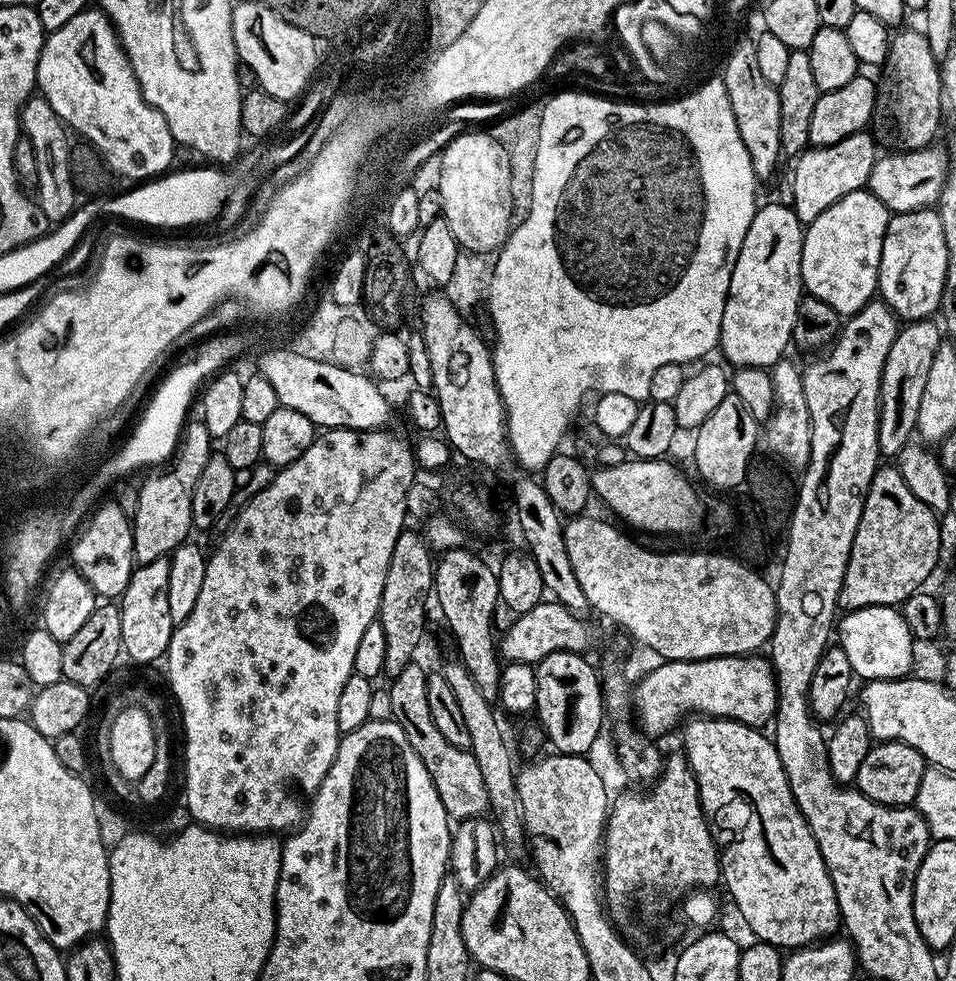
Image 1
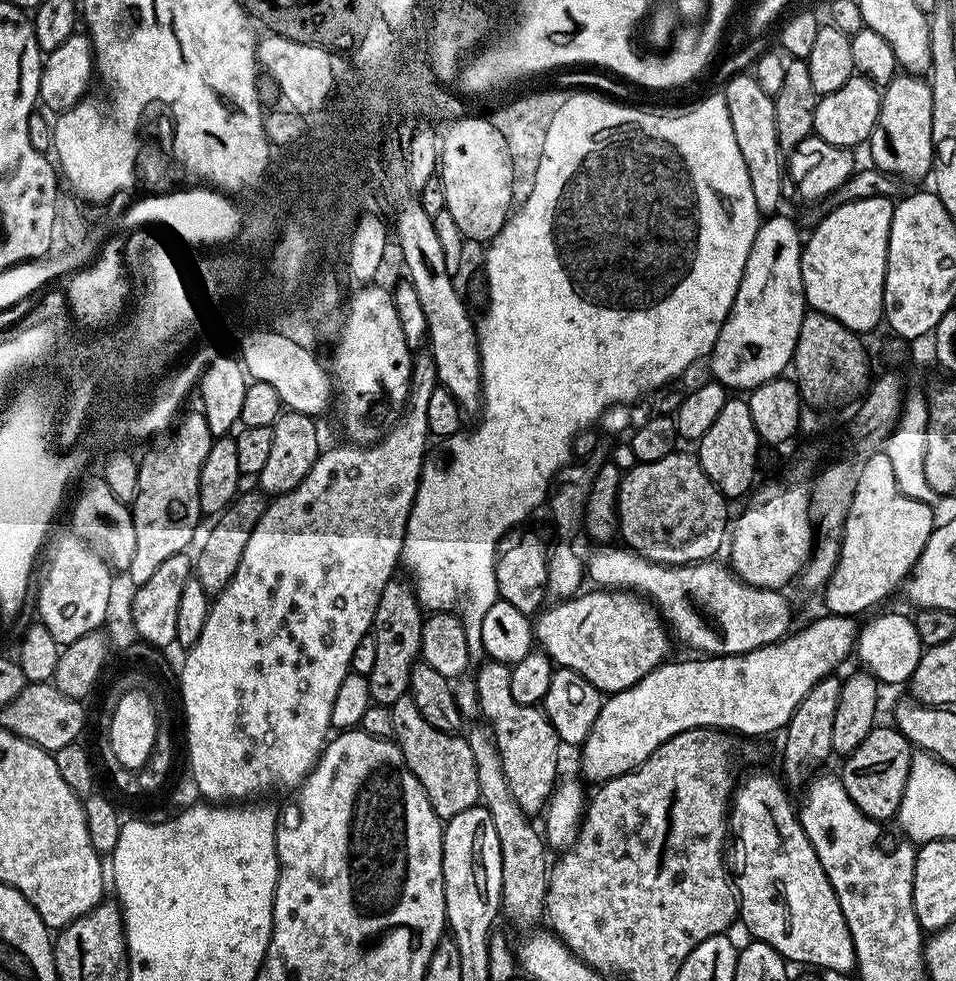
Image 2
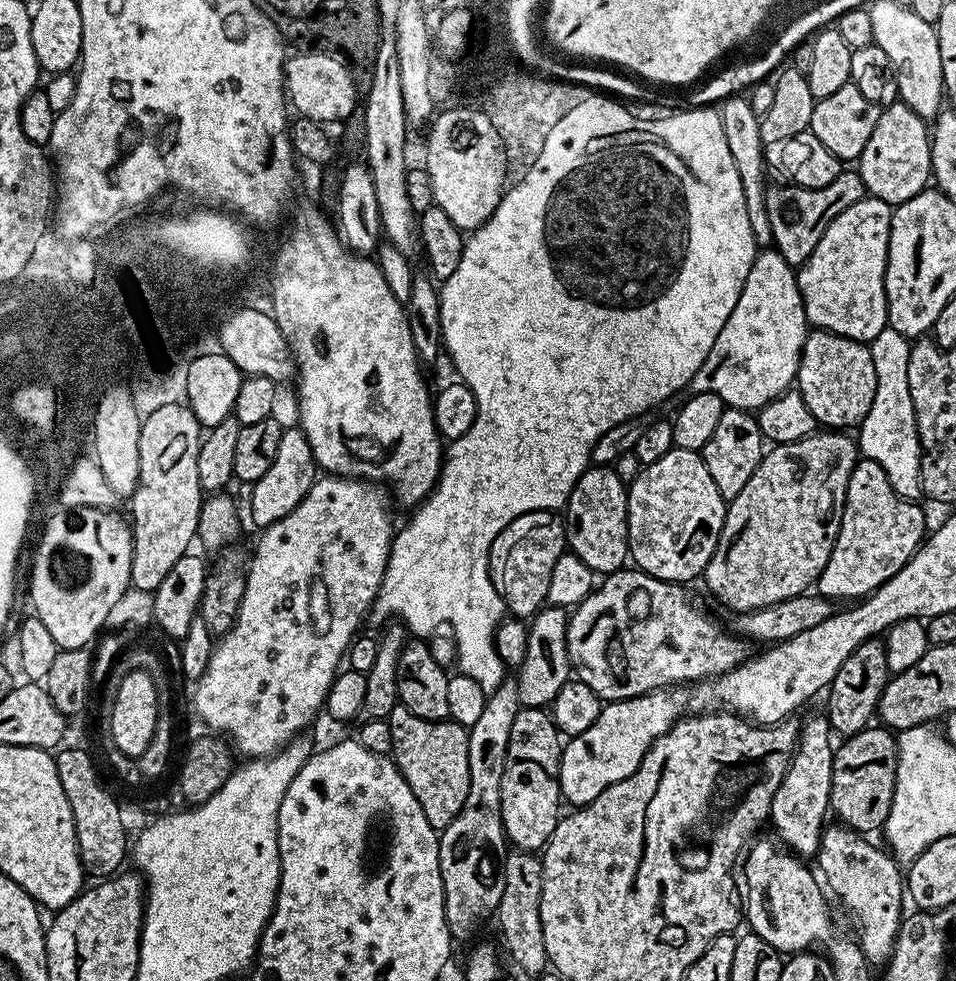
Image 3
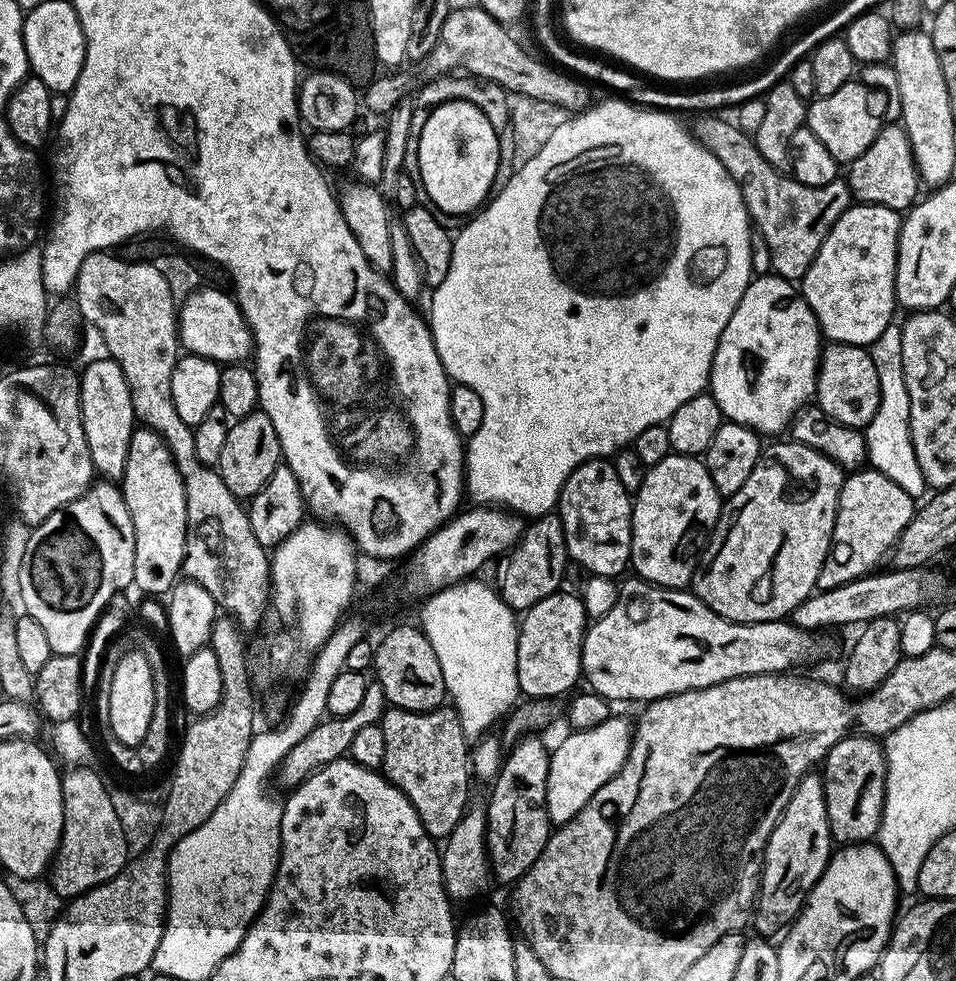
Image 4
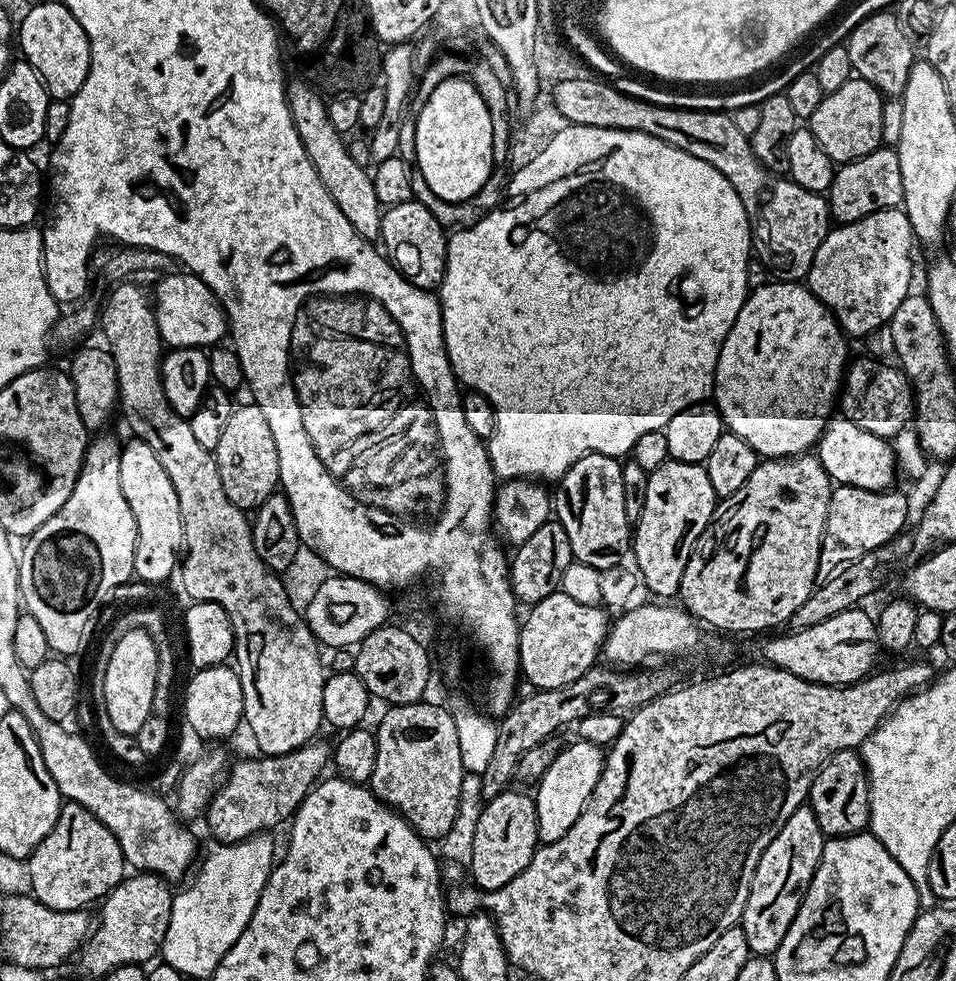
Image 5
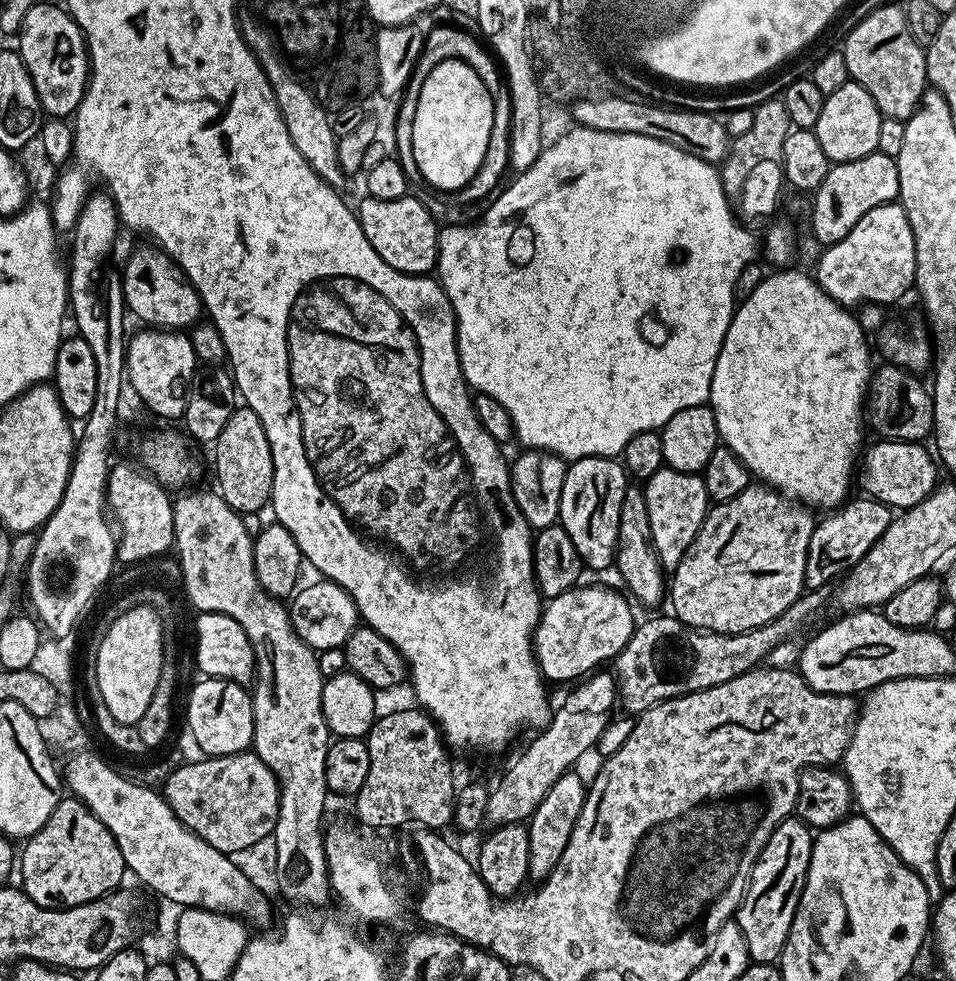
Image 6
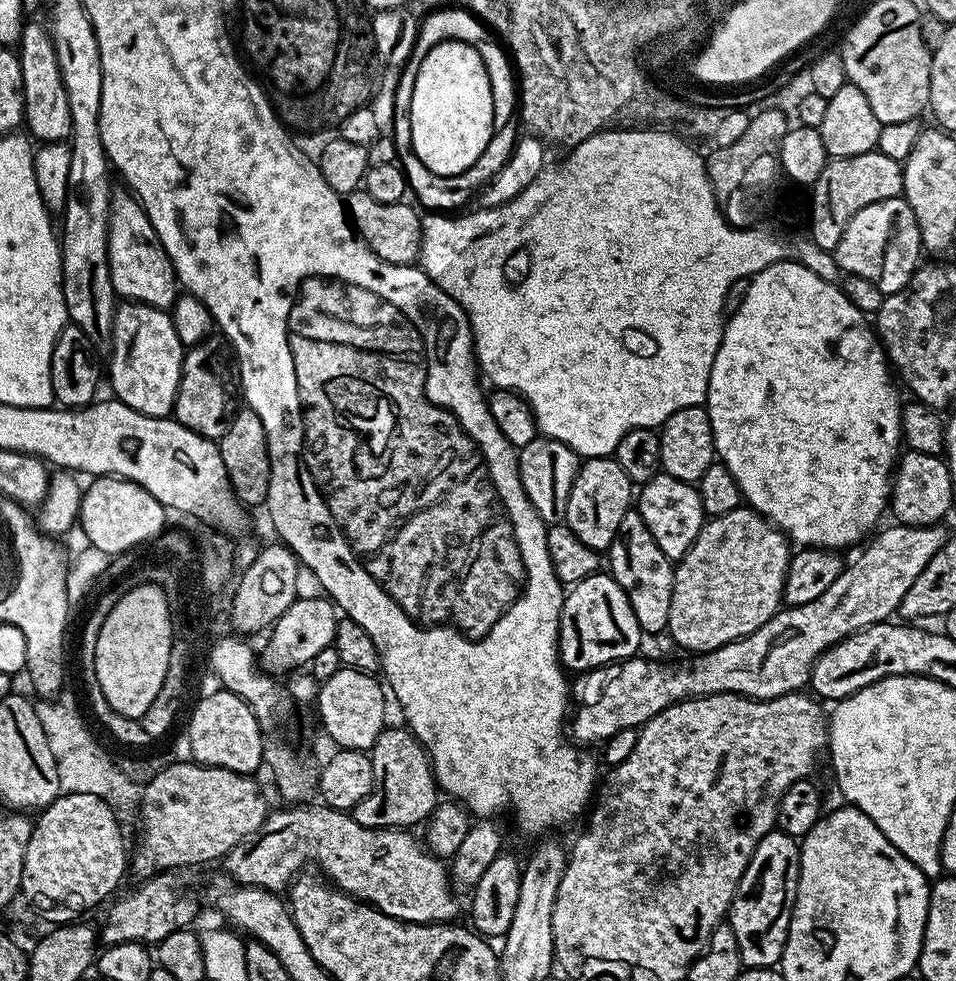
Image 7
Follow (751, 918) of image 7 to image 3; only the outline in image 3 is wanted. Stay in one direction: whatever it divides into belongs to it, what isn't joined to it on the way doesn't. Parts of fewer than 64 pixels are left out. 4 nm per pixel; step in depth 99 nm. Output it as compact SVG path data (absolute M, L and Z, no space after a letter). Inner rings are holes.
M827 715L812 716L804 725L801 723L796 750L792 753L782 784L774 794L770 824L776 827L775 839L787 851L801 858L815 857L820 848L820 835L826 827L824 818L830 814L834 778L834 743L831 739Z

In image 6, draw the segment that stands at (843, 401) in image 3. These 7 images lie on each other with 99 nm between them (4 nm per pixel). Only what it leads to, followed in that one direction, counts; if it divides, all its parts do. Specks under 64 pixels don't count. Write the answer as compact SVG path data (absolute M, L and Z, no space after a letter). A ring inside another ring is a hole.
M881 363L873 371L868 381L866 397L866 420L877 433L877 437L886 440L910 441L919 443L933 433L933 400L931 391L919 381L915 373L898 367L897 364Z

